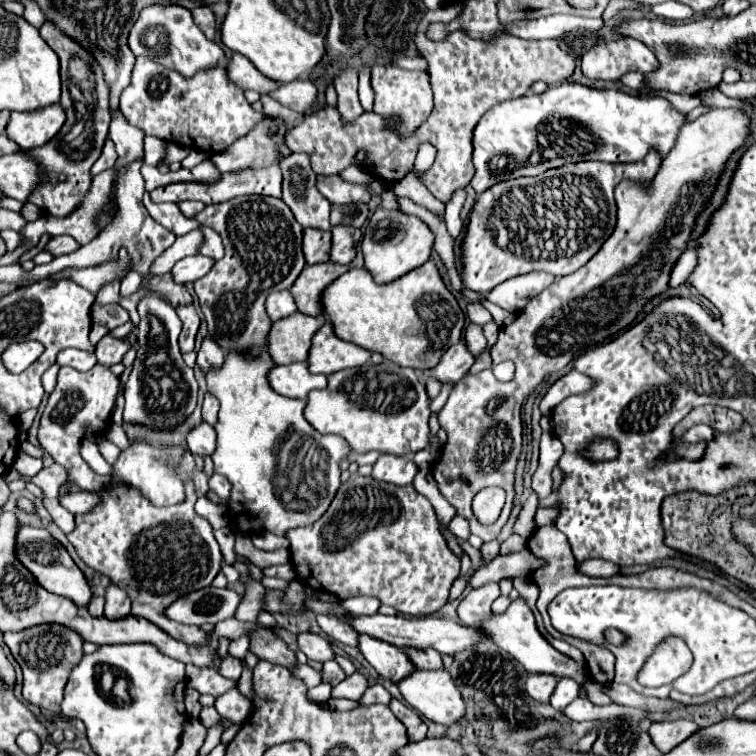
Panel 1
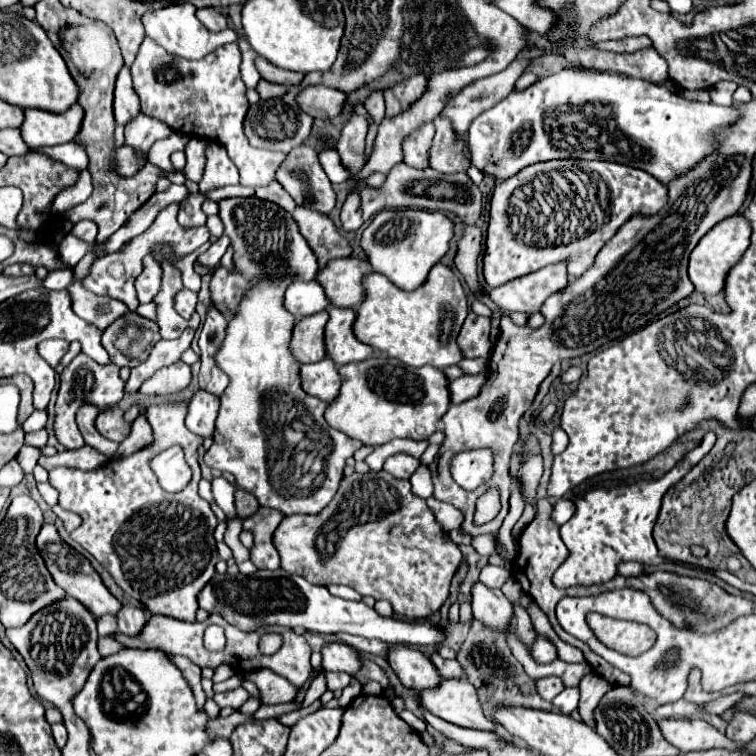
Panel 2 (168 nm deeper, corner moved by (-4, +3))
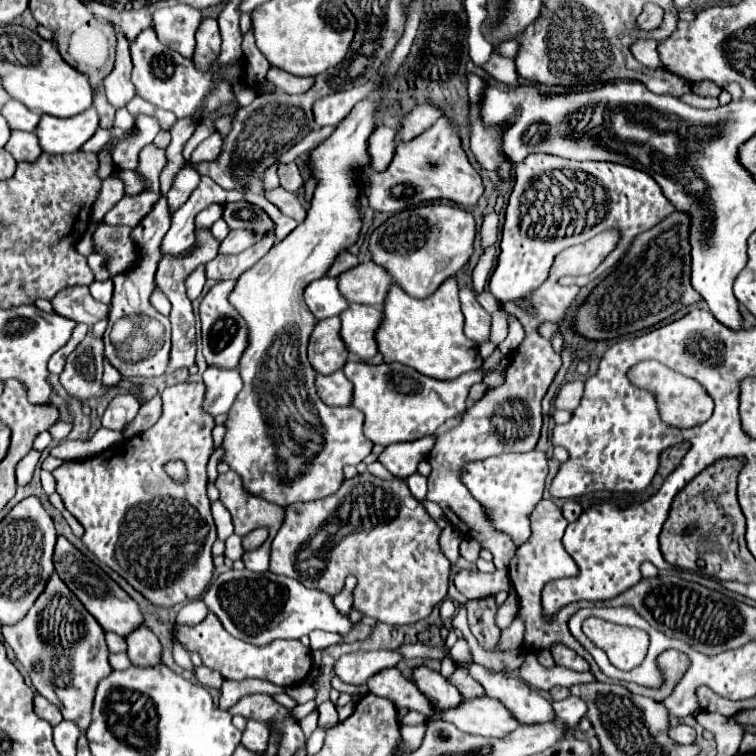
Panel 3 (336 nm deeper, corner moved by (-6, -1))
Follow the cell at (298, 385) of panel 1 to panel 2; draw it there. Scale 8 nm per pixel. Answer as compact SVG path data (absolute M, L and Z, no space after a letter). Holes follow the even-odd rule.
M322 359L312 365L302 365L302 389L322 401L334 401L340 391L340 375L332 359Z

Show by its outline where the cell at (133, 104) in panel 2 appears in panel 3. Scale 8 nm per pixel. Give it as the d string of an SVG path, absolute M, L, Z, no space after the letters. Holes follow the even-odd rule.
M116 29L116 35L118 35L116 65L114 65L114 71L104 79L104 89L106 89L106 97L108 97L110 105L114 109L122 109L132 101L132 97L136 97L136 89L130 79L132 63L130 63L128 41L118 29Z

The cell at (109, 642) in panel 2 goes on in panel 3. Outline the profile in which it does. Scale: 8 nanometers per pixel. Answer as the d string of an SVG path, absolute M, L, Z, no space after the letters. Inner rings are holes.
M124 651L124 653L110 653L110 665L112 665L112 669L126 669L126 667L130 667L130 659L128 659L128 653Z

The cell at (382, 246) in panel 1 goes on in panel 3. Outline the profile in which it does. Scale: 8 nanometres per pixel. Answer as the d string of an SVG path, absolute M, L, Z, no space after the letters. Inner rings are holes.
M440 203L440 205L424 205L408 211L400 211L392 215L388 221L384 221L378 229L372 231L368 239L368 251L372 253L372 261L380 267L384 267L396 285L400 285L410 297L428 297L434 293L434 289L440 287L442 281L446 281L450 275L454 275L472 255L472 243L476 235L476 223L474 217L460 209L458 205Z

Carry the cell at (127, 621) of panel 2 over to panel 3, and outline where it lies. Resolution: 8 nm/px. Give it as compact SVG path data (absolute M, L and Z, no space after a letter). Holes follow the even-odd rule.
M146 625L134 629L130 637L126 637L126 643L128 643L128 657L134 665L150 667L154 663L160 663L160 651L162 651L160 641Z

